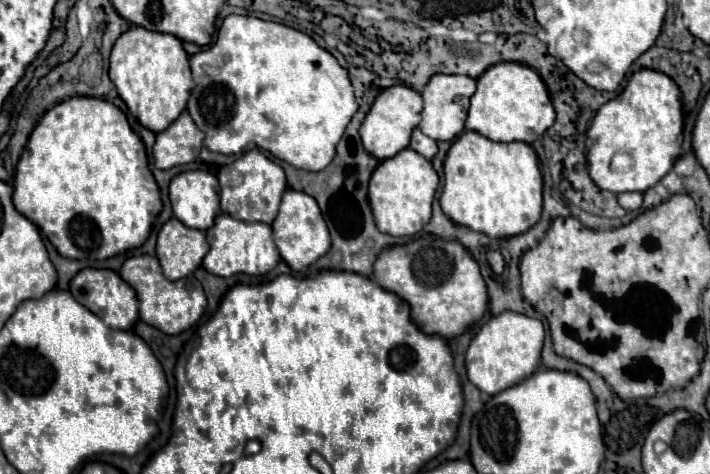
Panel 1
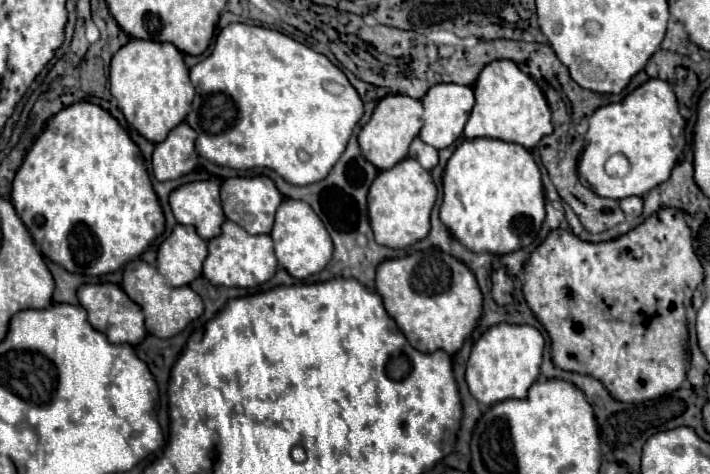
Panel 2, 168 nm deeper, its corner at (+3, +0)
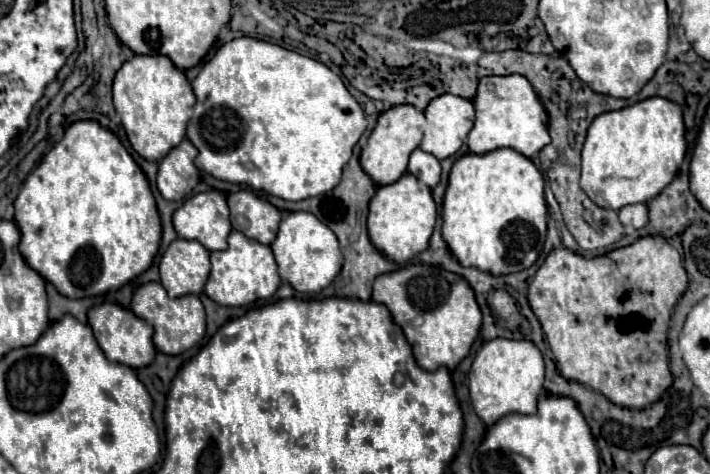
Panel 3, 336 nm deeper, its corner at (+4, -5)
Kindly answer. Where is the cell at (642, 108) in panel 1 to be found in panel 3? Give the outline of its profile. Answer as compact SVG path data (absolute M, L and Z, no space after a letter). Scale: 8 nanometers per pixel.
M649 97L619 111L603 113L589 125L587 139L581 151L581 187L593 203L613 211L619 211L621 207L631 203L647 203L673 181L685 157L685 149L687 143L681 107L665 97Z

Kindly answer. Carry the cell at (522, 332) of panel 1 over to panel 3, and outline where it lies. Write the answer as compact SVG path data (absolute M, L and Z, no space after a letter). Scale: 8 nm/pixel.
M491 339L475 355L469 371L469 395L475 413L489 427L505 413L535 413L537 397L545 379L541 351L533 341L521 339Z

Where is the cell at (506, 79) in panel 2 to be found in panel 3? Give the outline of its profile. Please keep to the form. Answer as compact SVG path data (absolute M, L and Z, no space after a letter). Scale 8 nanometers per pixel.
M493 75L479 81L477 95L473 97L477 111L475 125L467 135L467 145L471 153L483 155L499 147L511 147L525 157L535 155L549 143L547 131L547 111L543 109L539 97L535 95L531 83L523 75Z

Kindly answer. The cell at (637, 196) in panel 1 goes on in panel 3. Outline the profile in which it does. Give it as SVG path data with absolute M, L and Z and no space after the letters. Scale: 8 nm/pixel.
M625 205L619 209L619 219L623 225L631 225L635 229L641 229L647 225L647 205Z

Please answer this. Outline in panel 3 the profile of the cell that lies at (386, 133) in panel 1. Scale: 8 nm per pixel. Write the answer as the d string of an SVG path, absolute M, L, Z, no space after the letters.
M397 105L379 115L375 129L369 135L369 141L361 151L361 167L365 169L365 173L369 173L369 177L373 177L377 185L389 185L407 171L409 155L421 143L423 123L427 127L427 117L413 105Z

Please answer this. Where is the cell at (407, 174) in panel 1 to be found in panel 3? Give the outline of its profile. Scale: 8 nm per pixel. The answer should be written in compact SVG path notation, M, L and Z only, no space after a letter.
M405 173L395 183L381 185L369 203L367 227L371 243L385 257L397 261L399 265L405 265L417 253L427 249L429 237L435 227L435 217L437 217L437 205L431 197L431 189L411 173Z

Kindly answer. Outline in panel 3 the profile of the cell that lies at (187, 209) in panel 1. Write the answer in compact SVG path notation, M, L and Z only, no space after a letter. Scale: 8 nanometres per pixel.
M217 189L193 195L173 213L173 225L179 237L197 239L209 251L225 249L231 231L227 195Z

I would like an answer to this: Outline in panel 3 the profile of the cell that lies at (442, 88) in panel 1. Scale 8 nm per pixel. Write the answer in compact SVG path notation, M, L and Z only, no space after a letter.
M443 93L427 105L425 117L427 127L421 149L437 159L445 159L461 149L467 133L473 127L475 109L469 99Z

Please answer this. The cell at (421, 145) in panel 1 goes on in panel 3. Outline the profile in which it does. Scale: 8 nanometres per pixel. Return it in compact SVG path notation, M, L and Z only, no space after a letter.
M415 149L415 151L411 153L407 171L413 173L419 181L425 181L425 185L429 185L431 189L433 189L433 187L439 183L439 179L441 179L439 159L435 159L431 153L421 151L421 149Z

